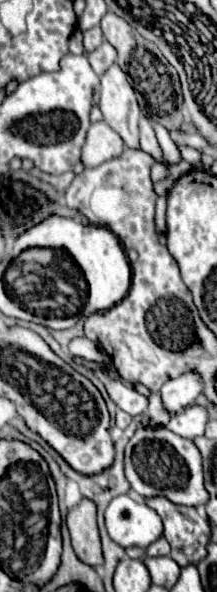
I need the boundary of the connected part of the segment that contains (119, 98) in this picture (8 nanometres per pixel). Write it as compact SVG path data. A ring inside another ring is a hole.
M113 64L101 76L99 108L105 122L123 138L123 142L129 148L139 148L137 124L141 118L141 110L127 74L117 64Z

